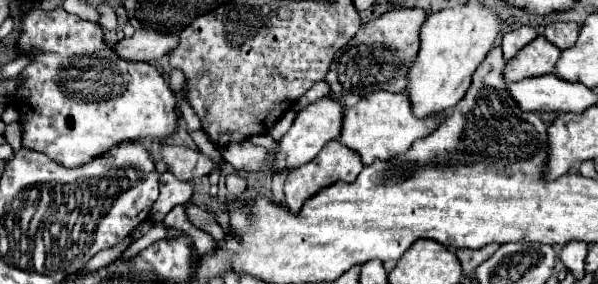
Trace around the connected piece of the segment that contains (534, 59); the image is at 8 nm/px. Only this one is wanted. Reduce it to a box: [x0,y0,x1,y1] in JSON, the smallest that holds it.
[504,35,562,81]

